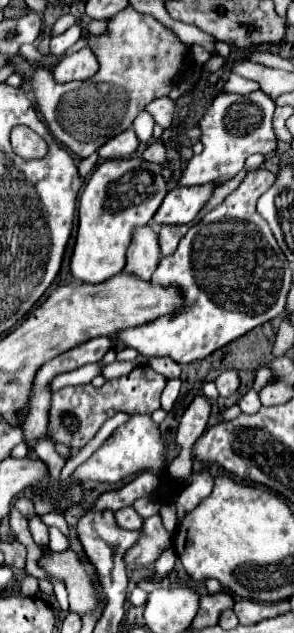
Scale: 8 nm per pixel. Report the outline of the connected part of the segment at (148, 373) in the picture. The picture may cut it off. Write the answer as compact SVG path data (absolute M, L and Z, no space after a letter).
M145 364L135 368L127 376L105 382L101 388L95 388L93 384L61 388L51 398L47 432L55 442L61 442L69 448L83 448L99 432L99 428L117 412L127 412L127 414L155 412L159 408L159 400L165 384L167 384L167 378Z

